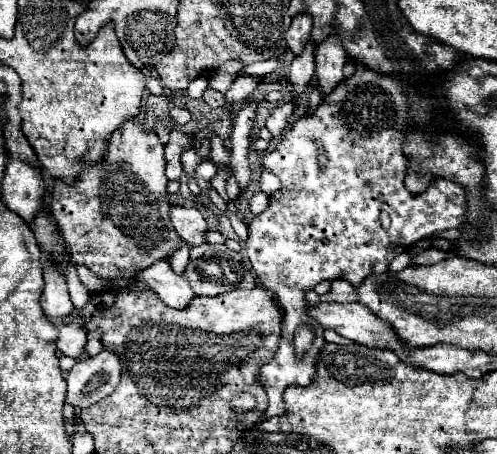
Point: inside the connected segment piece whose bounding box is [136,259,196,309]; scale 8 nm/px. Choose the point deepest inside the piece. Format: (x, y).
(176, 292)

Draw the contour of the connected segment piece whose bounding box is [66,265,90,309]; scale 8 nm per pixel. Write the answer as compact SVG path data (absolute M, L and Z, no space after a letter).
M66 265L66 281L68 281L68 293L72 297L72 303L76 309L82 309L90 295L86 291L86 287L78 281L78 275L76 275L76 265Z

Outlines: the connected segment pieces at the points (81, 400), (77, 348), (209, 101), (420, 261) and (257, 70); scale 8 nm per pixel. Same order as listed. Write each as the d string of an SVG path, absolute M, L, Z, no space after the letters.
M100 351L94 357L78 361L66 377L66 401L80 409L98 403L118 387L120 371L120 359L112 351Z
M78 315L72 323L68 323L66 327L60 327L60 335L56 339L56 349L62 355L76 359L76 357L80 357L84 345L86 345L86 327L84 327L84 319Z
M210 87L206 89L202 98L204 102L212 109L228 106L224 94L214 89L210 89Z
M424 249L422 253L418 253L414 259L412 259L412 265L418 267L418 265L436 265L440 261L444 261L448 257L446 251L440 251L440 249Z
M271 58L266 61L255 62L248 66L245 66L240 74L263 76L273 72L278 65L278 61L275 58Z

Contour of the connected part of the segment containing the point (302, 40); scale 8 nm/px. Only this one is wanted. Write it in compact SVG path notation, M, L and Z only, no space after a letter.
M302 13L292 19L290 29L286 31L286 43L294 55L302 53L302 49L306 47L306 41L310 41L310 29L312 29L310 15Z

